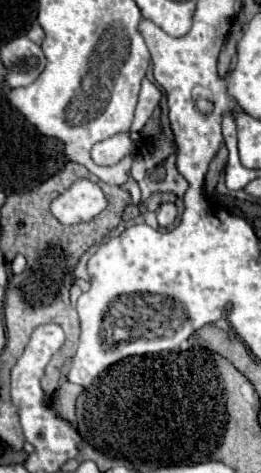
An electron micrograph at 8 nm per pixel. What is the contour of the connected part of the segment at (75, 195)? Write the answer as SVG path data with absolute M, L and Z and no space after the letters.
M79 179L63 193L63 197L55 197L51 203L51 213L63 223L63 225L75 225L93 219L105 209L107 201L103 191L87 181Z

